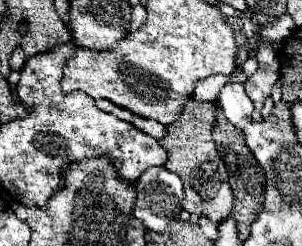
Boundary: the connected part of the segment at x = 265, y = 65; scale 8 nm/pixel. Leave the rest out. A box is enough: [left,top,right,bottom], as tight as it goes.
[246,45,280,121]

